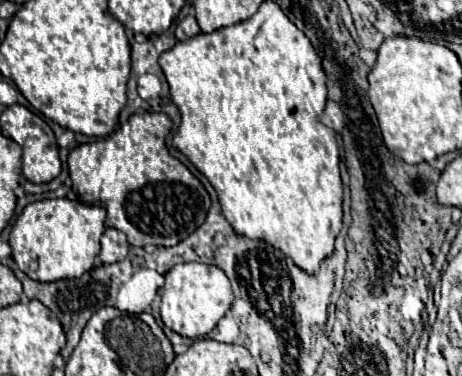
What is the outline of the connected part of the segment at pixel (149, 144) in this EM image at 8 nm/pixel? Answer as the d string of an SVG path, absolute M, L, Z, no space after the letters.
M142 113L132 115L126 125L116 129L112 135L78 145L68 155L68 171L72 179L72 191L82 203L100 205L106 209L106 227L126 233L128 243L136 247L162 245L172 247L196 231L210 209L210 195L204 185L166 149L166 135L172 129L172 121L164 113Z

